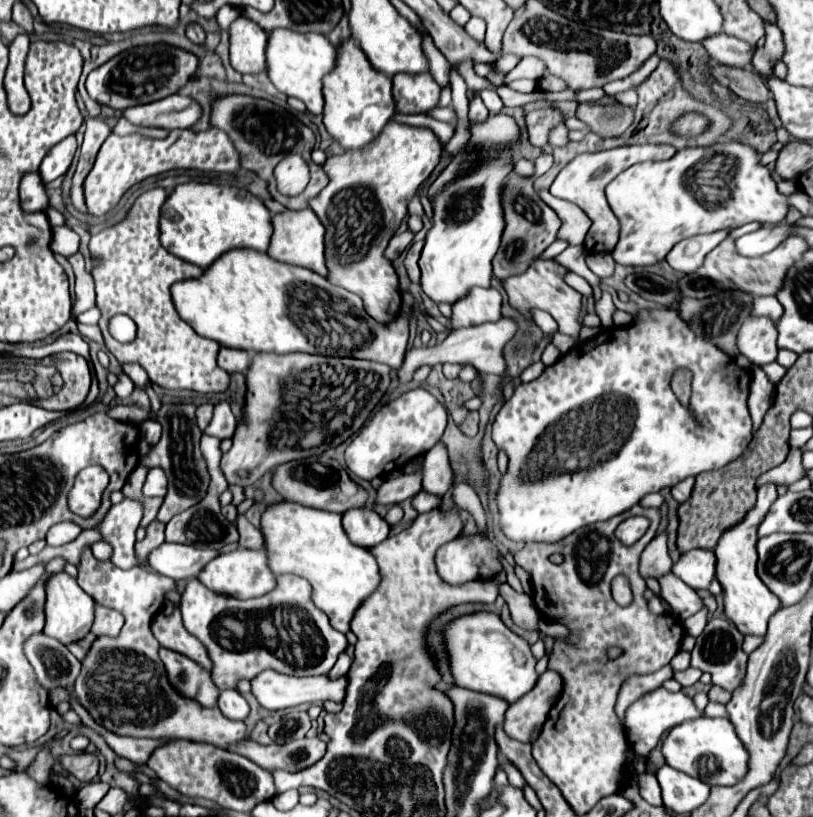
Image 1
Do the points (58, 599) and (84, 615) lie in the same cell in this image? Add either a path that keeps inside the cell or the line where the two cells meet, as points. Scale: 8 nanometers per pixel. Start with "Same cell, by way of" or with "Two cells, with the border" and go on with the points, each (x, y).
Same cell, by way of (70, 609)

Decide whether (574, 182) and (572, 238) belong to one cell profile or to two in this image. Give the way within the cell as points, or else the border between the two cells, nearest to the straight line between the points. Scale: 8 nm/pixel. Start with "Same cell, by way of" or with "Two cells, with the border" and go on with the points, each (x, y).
Two cells, with the border (548, 185), (549, 191), (556, 198), (573, 202), (584, 210), (588, 218), (590, 218), (591, 226), (586, 234), (583, 245)

